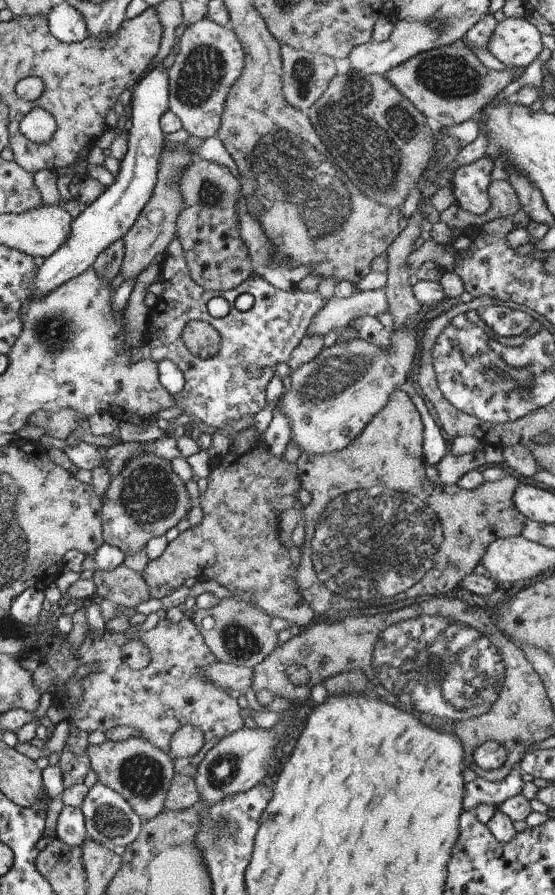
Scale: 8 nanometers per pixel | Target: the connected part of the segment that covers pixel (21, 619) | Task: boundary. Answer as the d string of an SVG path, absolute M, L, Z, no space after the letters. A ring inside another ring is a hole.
M30 587L21 592L10 604L8 618L23 627L37 625L41 613L43 613L41 604L45 598L42 591L41 589Z

